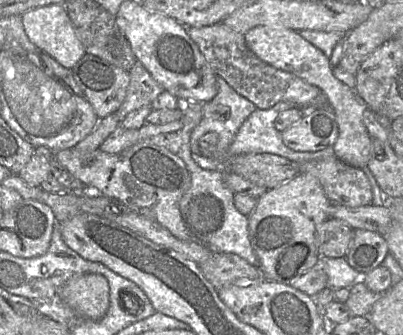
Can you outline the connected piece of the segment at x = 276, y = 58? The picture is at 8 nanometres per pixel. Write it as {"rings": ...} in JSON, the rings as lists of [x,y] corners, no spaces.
{"rings":[[[257,26],[244,34],[248,48],[262,61],[296,75],[305,82],[317,86],[325,95],[338,124],[338,137],[334,143],[334,155],[342,162],[359,169],[367,169],[370,159],[371,137],[362,122],[364,103],[357,97],[354,89],[348,88],[333,74],[330,59],[321,50],[305,40],[300,33],[290,29]]]}

